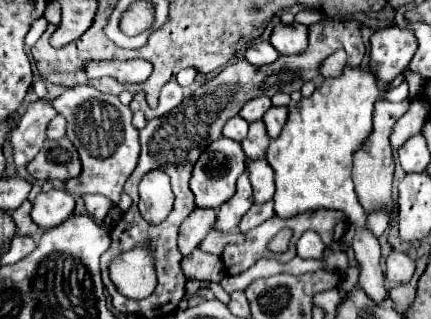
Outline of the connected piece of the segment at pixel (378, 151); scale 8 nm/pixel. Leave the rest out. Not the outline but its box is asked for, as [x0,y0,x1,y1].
[353,99,411,223]

